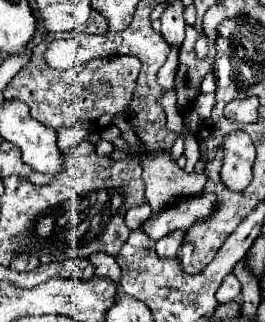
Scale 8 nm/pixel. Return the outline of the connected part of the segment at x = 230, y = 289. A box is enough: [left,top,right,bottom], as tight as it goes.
[216,273,242,305]

